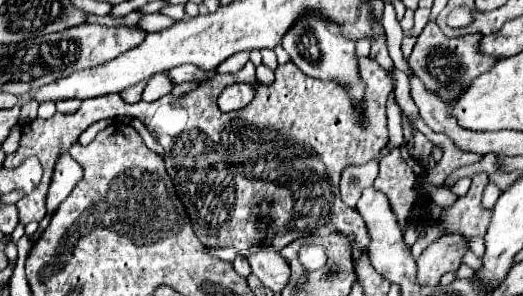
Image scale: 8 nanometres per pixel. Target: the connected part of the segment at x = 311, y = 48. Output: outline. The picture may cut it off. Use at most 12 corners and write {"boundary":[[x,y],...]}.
{"boundary":[[301,19],[281,41],[309,77],[363,107],[355,43],[333,23]]}

